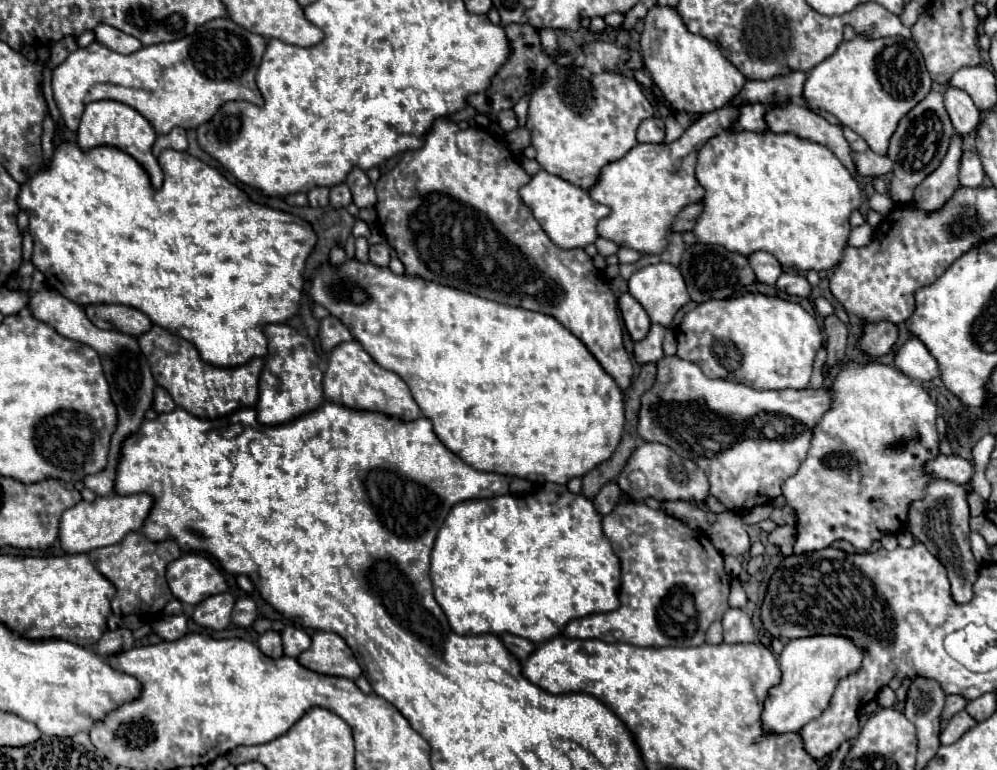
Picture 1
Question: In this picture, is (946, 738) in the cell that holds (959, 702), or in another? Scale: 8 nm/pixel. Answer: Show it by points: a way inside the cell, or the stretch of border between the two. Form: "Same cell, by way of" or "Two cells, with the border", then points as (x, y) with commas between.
Two cells, with the border (943, 722), (949, 721), (951, 718), (953, 718), (953, 716), (956, 716), (959, 712), (965, 711)

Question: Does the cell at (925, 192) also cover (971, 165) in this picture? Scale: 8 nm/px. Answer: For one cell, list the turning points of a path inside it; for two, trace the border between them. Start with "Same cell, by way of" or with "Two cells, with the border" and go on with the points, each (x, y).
Two cells, with the border (960, 185), (958, 175), (961, 165), (961, 158), (965, 150)

